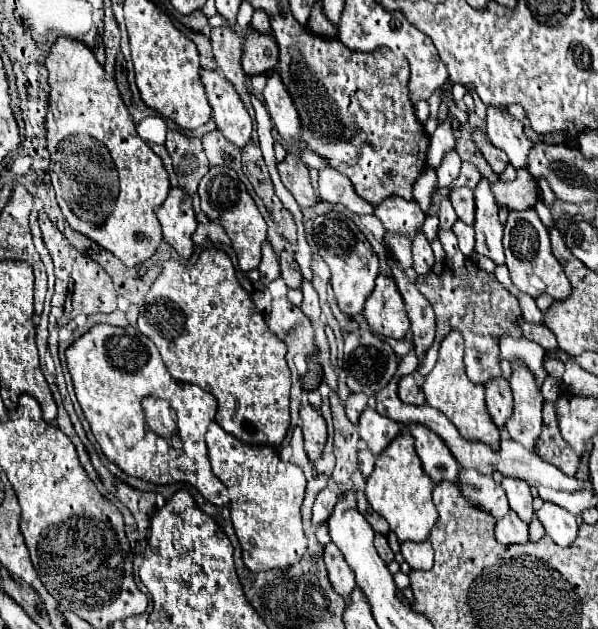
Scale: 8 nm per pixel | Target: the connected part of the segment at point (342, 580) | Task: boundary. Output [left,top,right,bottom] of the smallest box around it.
[323,543,355,597]

